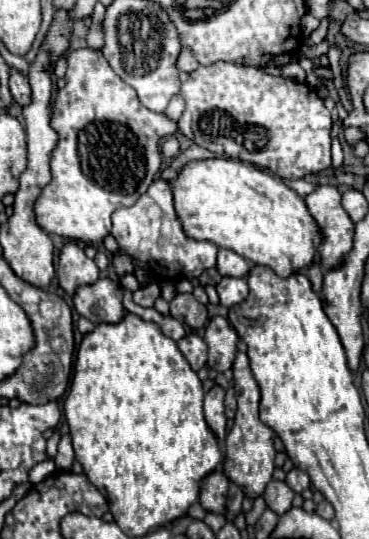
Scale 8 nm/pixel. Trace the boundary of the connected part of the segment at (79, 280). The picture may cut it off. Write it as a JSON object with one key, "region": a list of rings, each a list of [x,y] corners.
{"region":[[[71,242],[61,250],[57,278],[59,278],[59,286],[69,296],[75,296],[79,286],[95,284],[99,280],[99,268],[95,266],[93,260],[89,260],[83,254],[83,248]]]}

